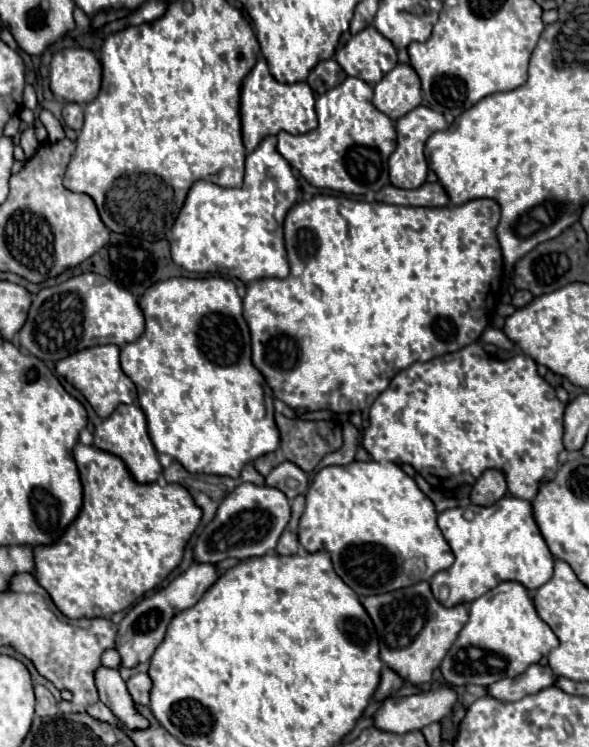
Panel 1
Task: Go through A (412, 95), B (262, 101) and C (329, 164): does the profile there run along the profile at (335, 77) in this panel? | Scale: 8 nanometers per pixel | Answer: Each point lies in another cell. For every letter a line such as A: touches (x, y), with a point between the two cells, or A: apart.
A: apart
B: touches (311, 88)
C: touches (332, 88)

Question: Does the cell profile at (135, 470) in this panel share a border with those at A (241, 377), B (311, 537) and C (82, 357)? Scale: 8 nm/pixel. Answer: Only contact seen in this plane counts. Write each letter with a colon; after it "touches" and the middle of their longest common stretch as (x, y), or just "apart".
A: touches (147, 428)
B: apart
C: touches (115, 409)

